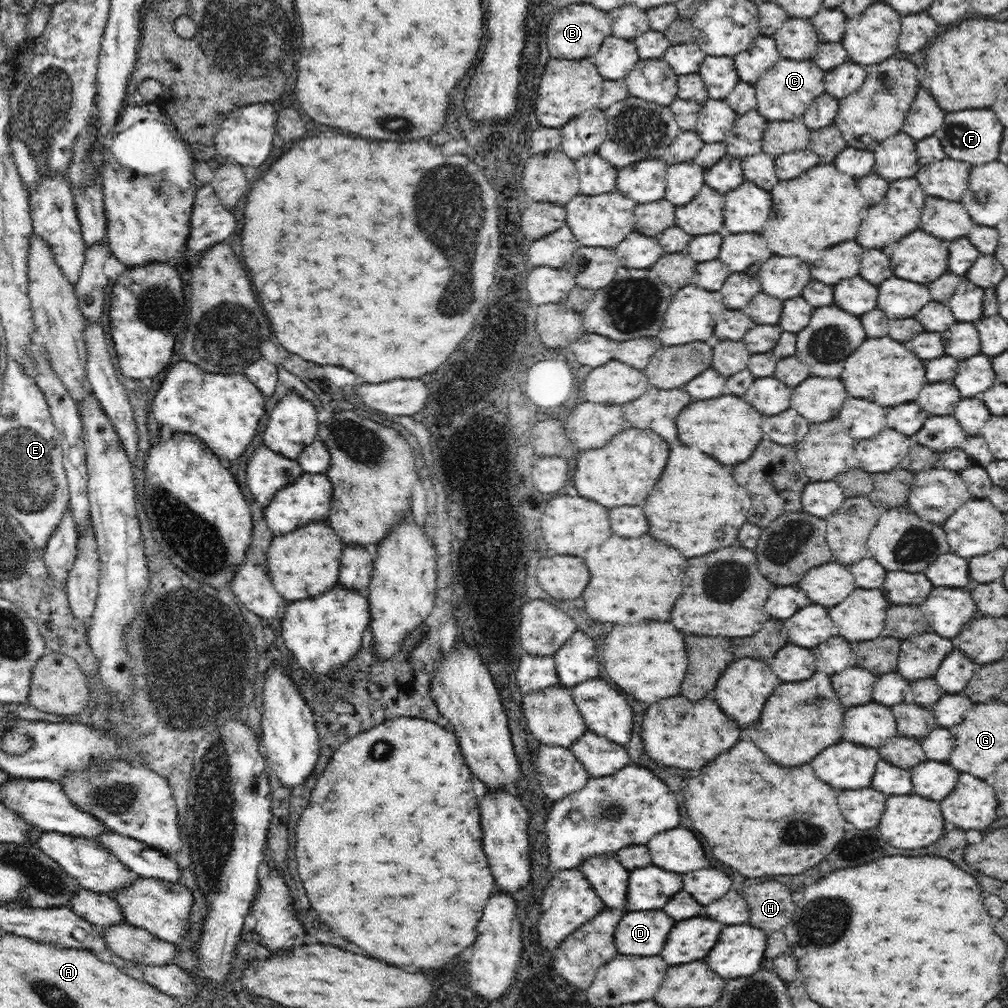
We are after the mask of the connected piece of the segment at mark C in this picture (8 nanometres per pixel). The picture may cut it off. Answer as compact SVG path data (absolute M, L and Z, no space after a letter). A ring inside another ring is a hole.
M780 58L776 65L754 84L756 109L769 121L794 120L802 117L814 100L826 93L825 76L826 71L820 69L813 58L804 61Z

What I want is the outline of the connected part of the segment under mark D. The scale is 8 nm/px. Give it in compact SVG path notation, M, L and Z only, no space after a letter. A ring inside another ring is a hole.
M664 910L628 912L616 926L616 948L620 954L656 956L676 922Z

